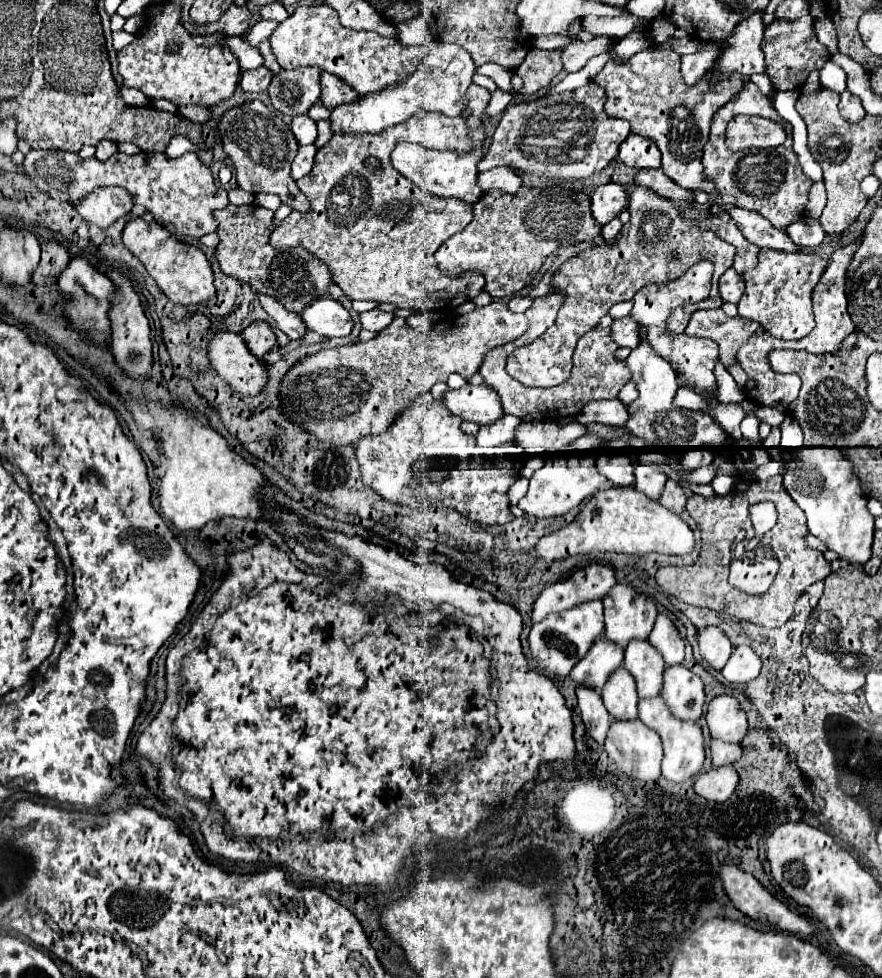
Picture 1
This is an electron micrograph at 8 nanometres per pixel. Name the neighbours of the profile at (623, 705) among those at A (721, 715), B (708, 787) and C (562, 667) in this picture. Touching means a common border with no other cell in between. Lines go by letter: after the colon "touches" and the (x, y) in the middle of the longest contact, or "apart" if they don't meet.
A: apart
B: apart
C: apart

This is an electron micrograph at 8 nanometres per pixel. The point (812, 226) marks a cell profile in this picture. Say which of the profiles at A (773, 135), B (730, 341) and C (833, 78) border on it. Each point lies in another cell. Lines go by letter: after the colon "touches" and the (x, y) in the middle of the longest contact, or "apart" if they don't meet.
A: apart
B: apart
C: apart

